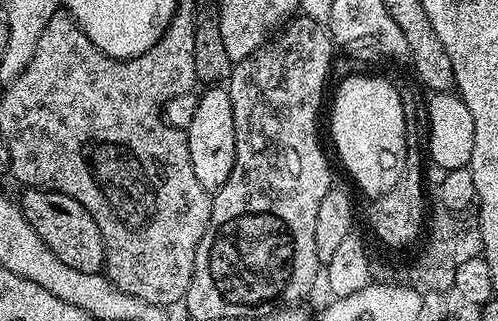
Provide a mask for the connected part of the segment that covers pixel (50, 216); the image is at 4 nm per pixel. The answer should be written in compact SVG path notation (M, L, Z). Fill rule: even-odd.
M40 189L22 190L19 206L23 217L43 237L43 245L63 261L63 265L71 265L71 269L79 269L79 273L98 273L105 266L105 246L99 233L99 225L95 225L95 217L79 205L71 197L58 191L43 191Z

